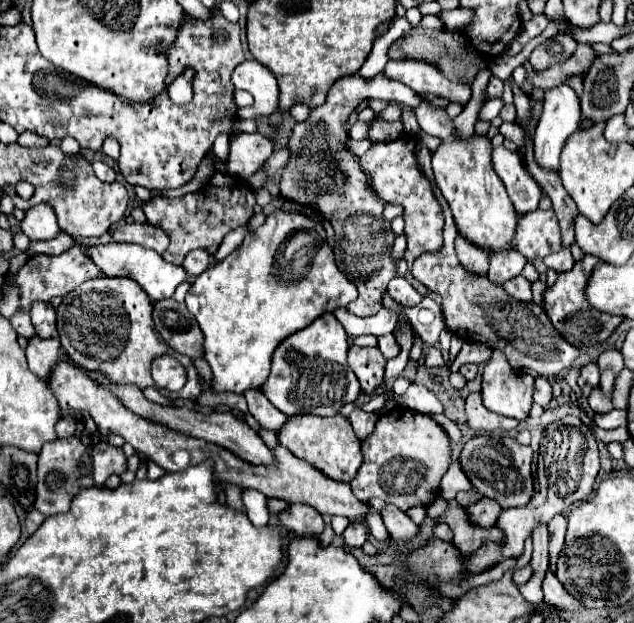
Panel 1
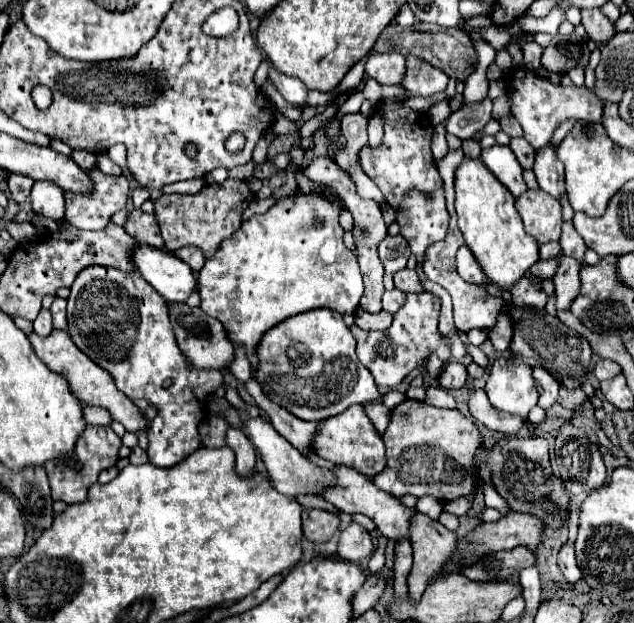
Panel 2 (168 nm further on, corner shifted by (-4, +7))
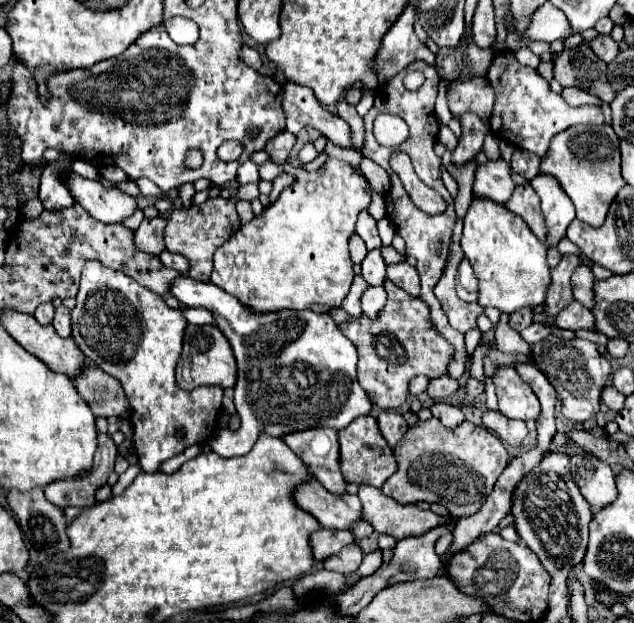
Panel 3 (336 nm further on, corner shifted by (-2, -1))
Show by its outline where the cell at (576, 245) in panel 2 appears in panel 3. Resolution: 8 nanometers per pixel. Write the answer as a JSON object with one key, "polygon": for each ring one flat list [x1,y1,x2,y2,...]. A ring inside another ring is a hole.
{"polygon":[[580,263,576,269,574,269,574,275,572,275,572,291,574,291,574,297,588,309,592,309,592,281,594,281,594,275,590,271,590,267,586,263]]}

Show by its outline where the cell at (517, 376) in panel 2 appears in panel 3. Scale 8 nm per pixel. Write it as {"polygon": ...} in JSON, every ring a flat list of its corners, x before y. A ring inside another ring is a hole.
{"polygon":[[512,365,498,367,494,373,494,385,498,395,498,411,508,419,536,419,540,415,538,397,532,393,530,385,522,381]]}

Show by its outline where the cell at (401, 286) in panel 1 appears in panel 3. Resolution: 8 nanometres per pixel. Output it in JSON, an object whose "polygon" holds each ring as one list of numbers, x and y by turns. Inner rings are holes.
{"polygon":[[400,263,400,265,390,265,386,277,400,289,404,289,408,295,412,297,420,297,420,281,418,281,418,271,408,265,408,263]]}

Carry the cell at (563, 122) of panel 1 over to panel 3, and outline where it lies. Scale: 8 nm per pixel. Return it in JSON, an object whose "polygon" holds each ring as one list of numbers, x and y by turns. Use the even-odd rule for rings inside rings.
{"polygon":[[536,175,530,181,530,185,534,187,534,191,538,193,538,197,542,201,542,213,544,213,546,225,548,225,546,243,556,247,558,241,566,235,566,227,570,225,570,221,576,217,574,209,572,209,572,201,568,201,568,195,564,195,564,191,560,191,556,177]]}

